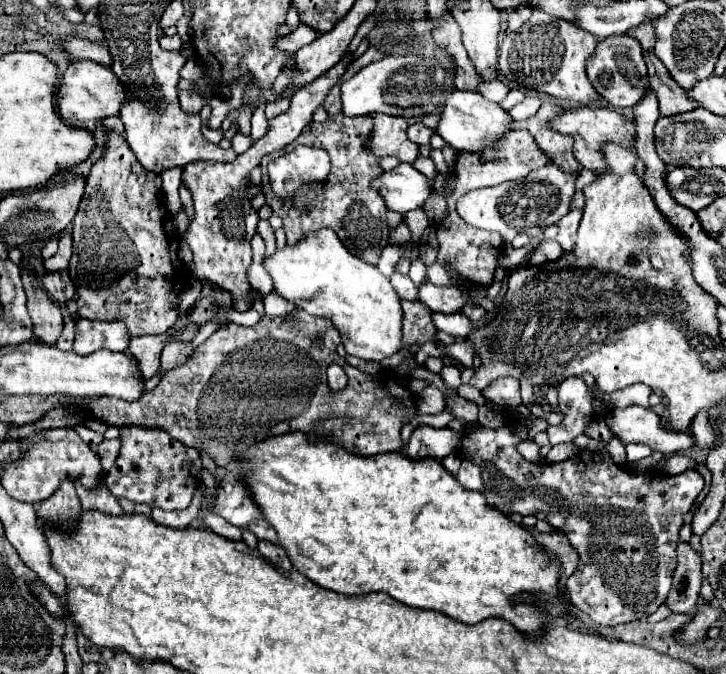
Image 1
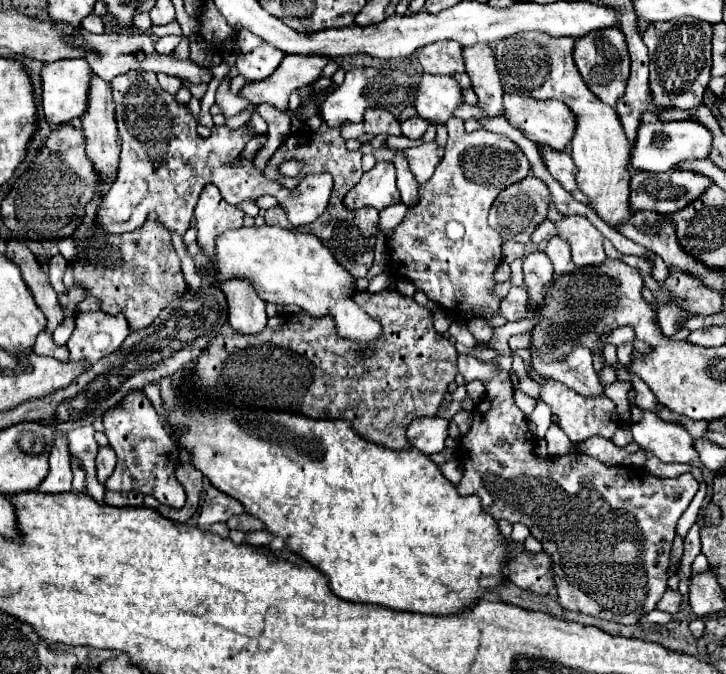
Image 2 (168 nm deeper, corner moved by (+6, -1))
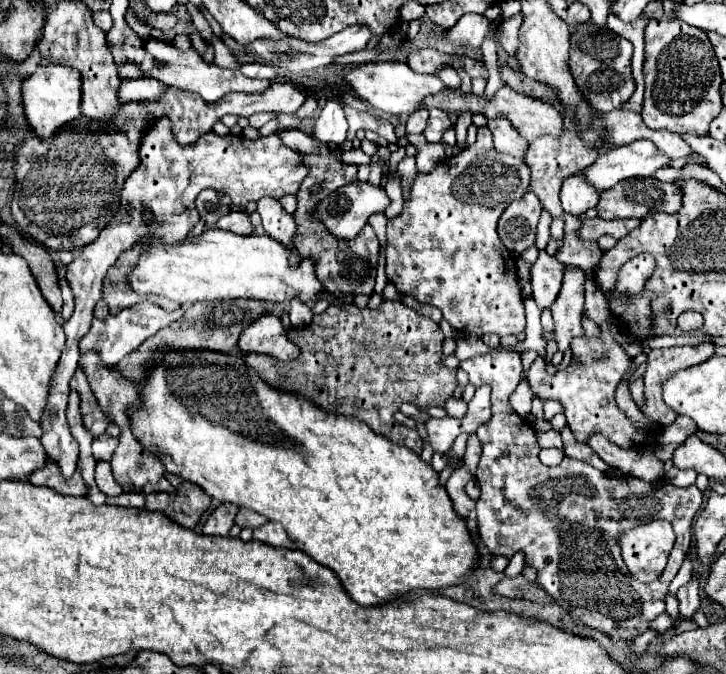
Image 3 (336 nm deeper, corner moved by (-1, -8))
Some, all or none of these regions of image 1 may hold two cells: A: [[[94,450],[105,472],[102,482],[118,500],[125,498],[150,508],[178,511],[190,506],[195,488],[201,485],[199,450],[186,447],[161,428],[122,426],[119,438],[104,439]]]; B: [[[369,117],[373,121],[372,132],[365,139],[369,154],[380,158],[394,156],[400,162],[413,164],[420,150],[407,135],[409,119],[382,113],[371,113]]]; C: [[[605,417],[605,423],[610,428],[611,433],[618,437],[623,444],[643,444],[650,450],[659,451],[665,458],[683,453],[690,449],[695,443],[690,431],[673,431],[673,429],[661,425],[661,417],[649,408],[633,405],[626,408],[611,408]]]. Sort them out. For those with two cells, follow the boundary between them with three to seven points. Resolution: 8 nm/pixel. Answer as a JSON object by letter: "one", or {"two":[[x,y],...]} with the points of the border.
{"A":{"two":[[119,437],[117,457],[106,474]]},"B":"one","C":"one"}

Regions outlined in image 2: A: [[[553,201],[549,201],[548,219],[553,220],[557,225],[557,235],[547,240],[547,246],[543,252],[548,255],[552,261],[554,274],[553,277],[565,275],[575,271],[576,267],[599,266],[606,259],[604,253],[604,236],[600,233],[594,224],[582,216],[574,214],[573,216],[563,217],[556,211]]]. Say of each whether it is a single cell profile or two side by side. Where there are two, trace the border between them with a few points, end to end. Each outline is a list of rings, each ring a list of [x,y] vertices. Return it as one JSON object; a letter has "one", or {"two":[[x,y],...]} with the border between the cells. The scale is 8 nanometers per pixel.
{"A":{"two":[[556,235],[559,235],[568,244],[571,260],[577,266]]}}

